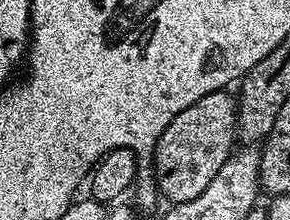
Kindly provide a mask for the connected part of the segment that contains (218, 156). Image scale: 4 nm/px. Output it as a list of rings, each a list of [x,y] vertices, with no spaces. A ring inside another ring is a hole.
[[[228,91],[212,92],[199,102],[191,102],[187,110],[171,118],[171,126],[163,130],[154,150],[154,174],[157,191],[173,204],[191,202],[207,190],[207,182],[223,170],[238,143],[237,102]],[[234,143],[234,144],[233,144]]]

